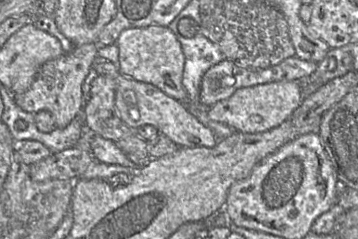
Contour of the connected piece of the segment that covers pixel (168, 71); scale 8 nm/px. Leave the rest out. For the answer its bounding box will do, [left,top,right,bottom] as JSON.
[116,25,234,140]

